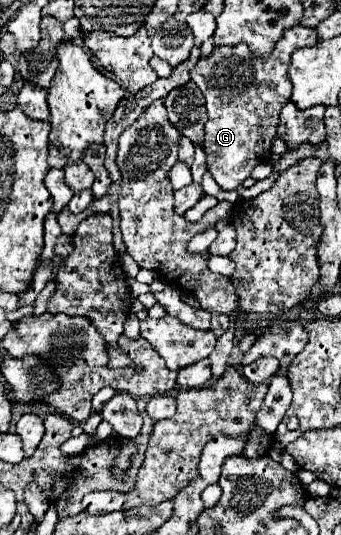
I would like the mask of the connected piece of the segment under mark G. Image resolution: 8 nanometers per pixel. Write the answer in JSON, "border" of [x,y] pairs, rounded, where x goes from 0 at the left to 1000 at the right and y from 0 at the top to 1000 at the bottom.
{"border":[[[859,49],[812,75],[789,105],[748,105],[718,79],[689,86],[625,90],[613,105],[584,108],[560,131],[560,150],[595,172],[613,224],[601,232],[595,280],[607,288],[607,321],[654,355],[683,355],[713,344],[754,307],[789,303],[795,265],[812,254],[812,228],[824,202],[848,191],[853,161],[842,127],[853,101],[871,90],[930,82],[918,52]]]}

